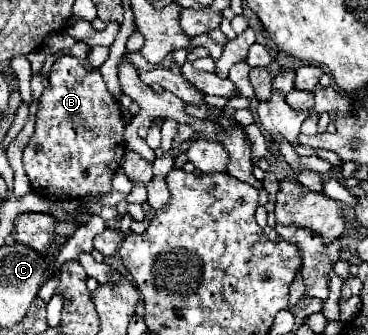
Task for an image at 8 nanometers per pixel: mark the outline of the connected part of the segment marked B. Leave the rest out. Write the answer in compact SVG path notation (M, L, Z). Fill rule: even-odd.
M61 55L41 95L35 133L23 149L31 187L51 201L109 193L111 177L125 155L125 123L119 101L109 93L99 71L87 71L77 57Z

